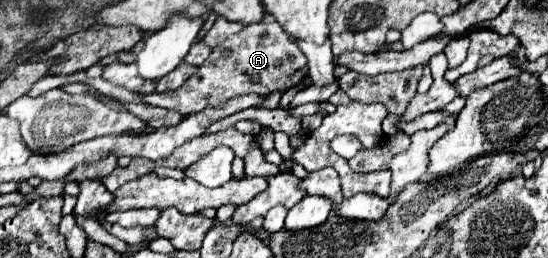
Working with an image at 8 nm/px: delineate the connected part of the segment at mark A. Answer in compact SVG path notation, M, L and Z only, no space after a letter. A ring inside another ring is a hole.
M264 20L260 24L244 26L244 30L224 44L216 46L216 52L198 68L198 74L188 78L182 88L172 92L152 92L144 96L150 106L162 106L176 110L180 114L194 114L208 106L222 108L230 98L242 94L268 96L278 90L284 92L306 78L306 56L300 52L296 42L276 24L274 20Z

